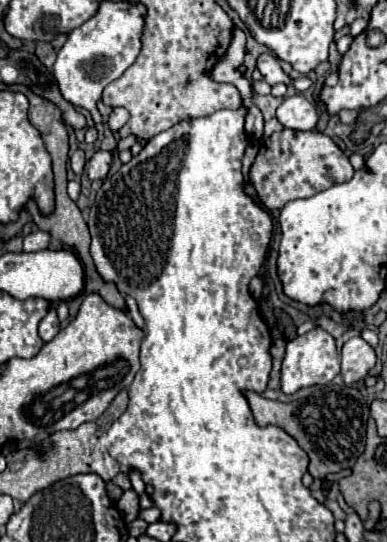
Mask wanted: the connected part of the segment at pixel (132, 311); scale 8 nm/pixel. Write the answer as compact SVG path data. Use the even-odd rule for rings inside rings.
M127 295L127 307L129 307L129 315L131 315L131 319L135 321L137 329L145 331L145 325L143 325L143 317L141 317L141 313L139 313L139 309L137 309L137 303L135 303L135 299L133 299L133 297L129 297L129 295Z

